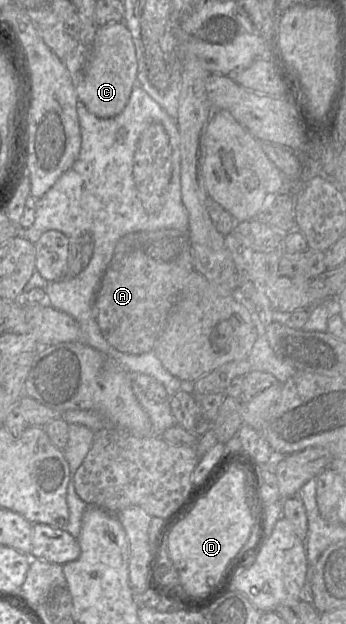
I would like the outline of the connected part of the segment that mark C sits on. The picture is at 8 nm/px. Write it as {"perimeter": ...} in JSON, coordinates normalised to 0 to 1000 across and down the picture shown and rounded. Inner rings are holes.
{"perimeter":[[[355,35],[286,42],[246,111],[220,136],[225,159],[251,175],[289,189],[324,189],[367,168],[384,143],[396,138],[399,96],[384,59]]]}

